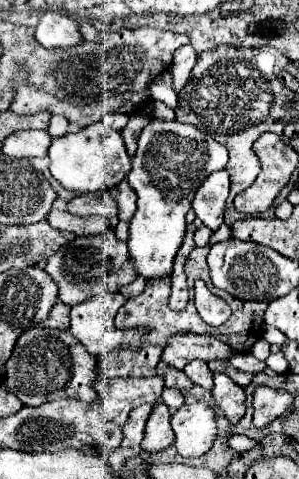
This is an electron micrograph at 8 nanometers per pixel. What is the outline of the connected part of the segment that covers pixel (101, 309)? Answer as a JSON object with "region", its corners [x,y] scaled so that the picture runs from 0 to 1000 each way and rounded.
{"region":[[[378,610],[378,614],[298,622],[298,626],[251,635],[237,643],[237,685],[231,689],[311,743],[344,743],[344,739],[365,739],[391,727],[411,727],[411,722],[438,722],[438,727],[472,722],[472,706],[458,706],[452,693],[405,693],[378,676],[385,656],[405,643],[405,635],[418,635],[418,618],[405,610]]]}

